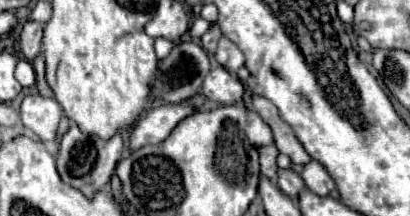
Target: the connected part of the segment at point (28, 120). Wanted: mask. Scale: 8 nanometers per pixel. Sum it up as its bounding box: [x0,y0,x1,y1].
[20,95,62,141]

